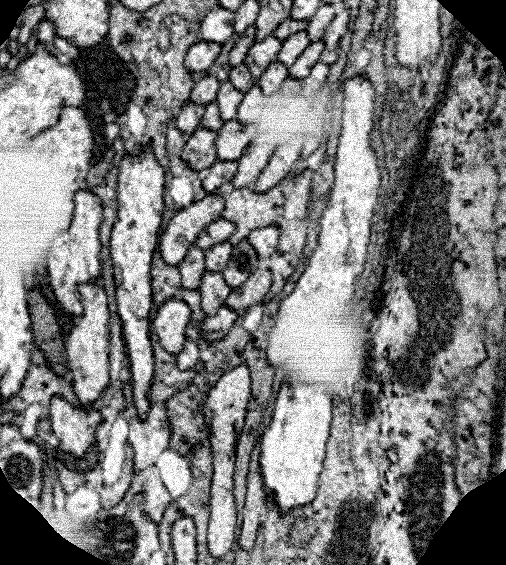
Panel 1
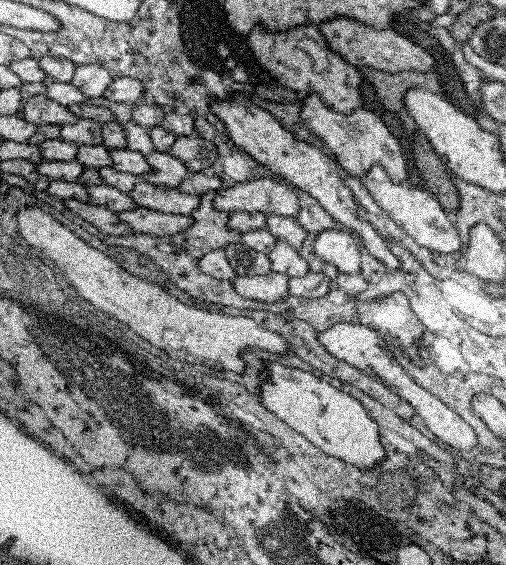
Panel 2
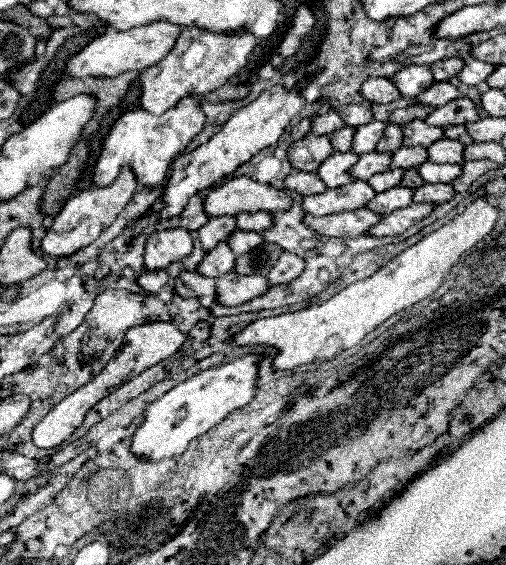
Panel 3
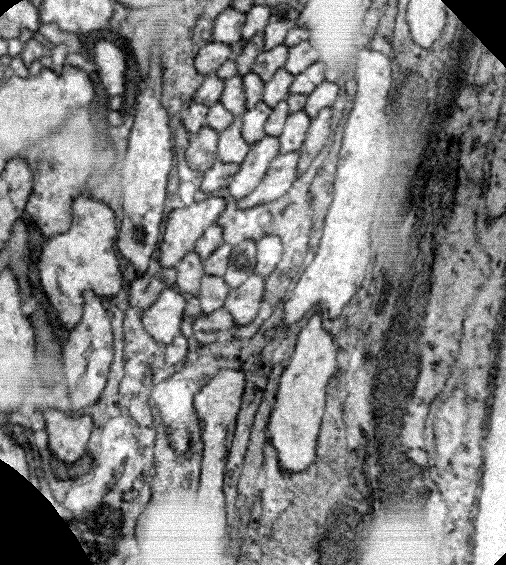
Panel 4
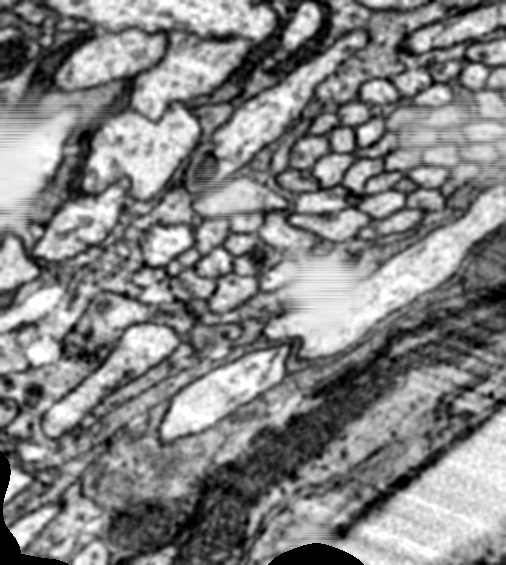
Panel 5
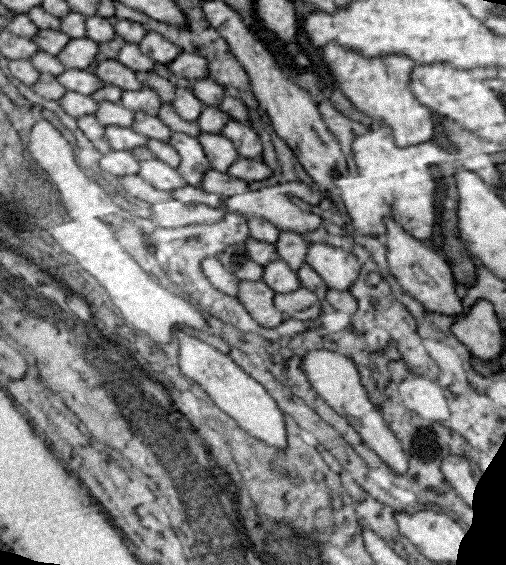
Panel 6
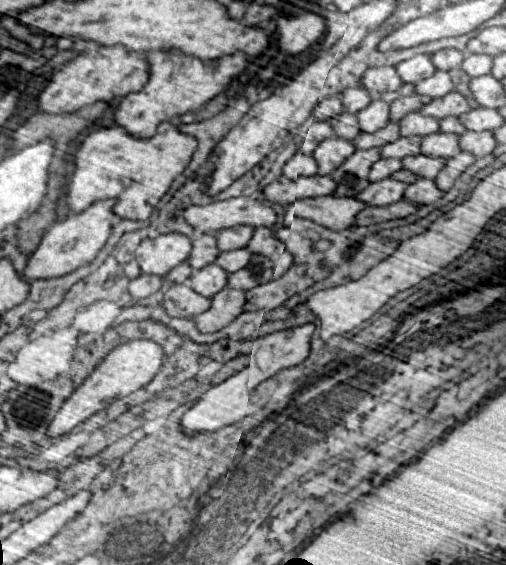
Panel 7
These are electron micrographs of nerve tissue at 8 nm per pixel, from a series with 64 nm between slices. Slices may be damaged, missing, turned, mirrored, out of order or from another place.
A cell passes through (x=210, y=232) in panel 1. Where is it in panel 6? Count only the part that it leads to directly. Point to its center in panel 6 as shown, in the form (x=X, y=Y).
(x=260, y=229)

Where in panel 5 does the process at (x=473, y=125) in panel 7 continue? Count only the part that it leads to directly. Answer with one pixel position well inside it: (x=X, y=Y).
(x=484, y=131)

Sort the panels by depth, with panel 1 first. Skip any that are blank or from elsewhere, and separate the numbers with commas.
1, 2, 3, 4, 5, 6, 7

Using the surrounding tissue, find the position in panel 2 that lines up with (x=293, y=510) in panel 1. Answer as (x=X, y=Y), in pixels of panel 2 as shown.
(x=389, y=469)

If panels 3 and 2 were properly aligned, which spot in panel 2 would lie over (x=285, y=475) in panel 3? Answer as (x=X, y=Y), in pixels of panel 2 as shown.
(x=220, y=475)

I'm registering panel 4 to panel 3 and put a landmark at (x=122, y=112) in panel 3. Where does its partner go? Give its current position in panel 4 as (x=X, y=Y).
(x=40, y=250)

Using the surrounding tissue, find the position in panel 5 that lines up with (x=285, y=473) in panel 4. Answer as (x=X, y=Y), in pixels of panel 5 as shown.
(x=144, y=442)

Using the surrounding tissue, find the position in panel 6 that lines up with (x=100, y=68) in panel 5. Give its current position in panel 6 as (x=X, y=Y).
(x=465, y=107)

